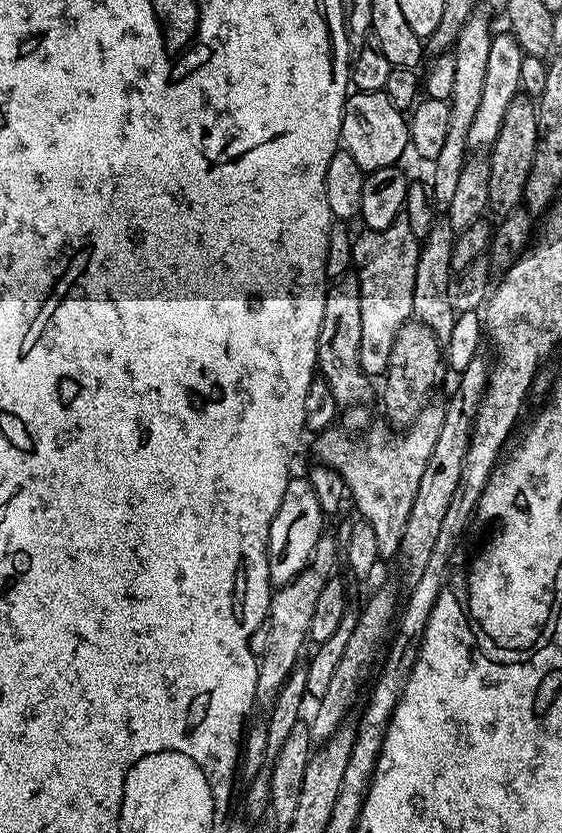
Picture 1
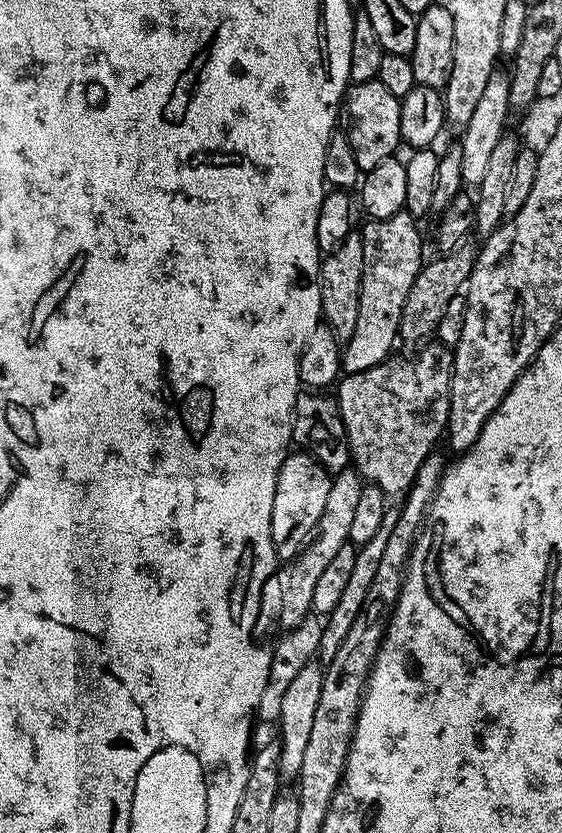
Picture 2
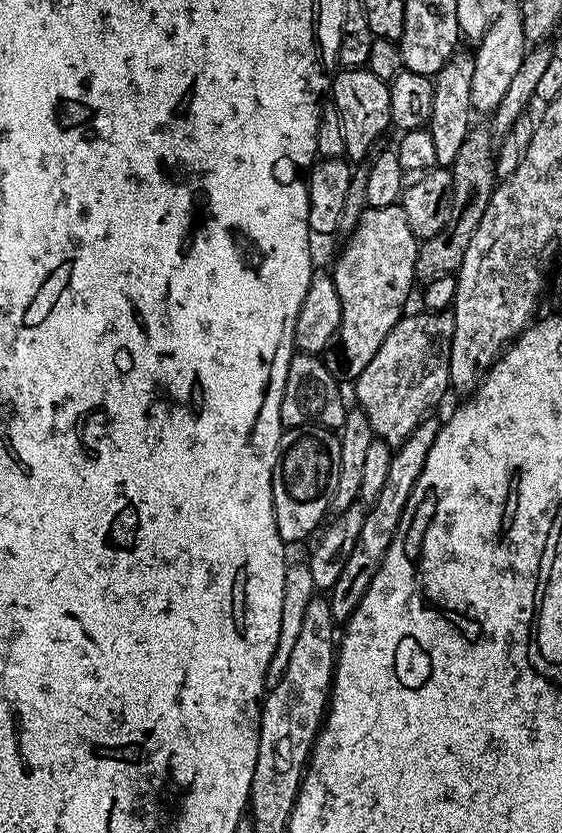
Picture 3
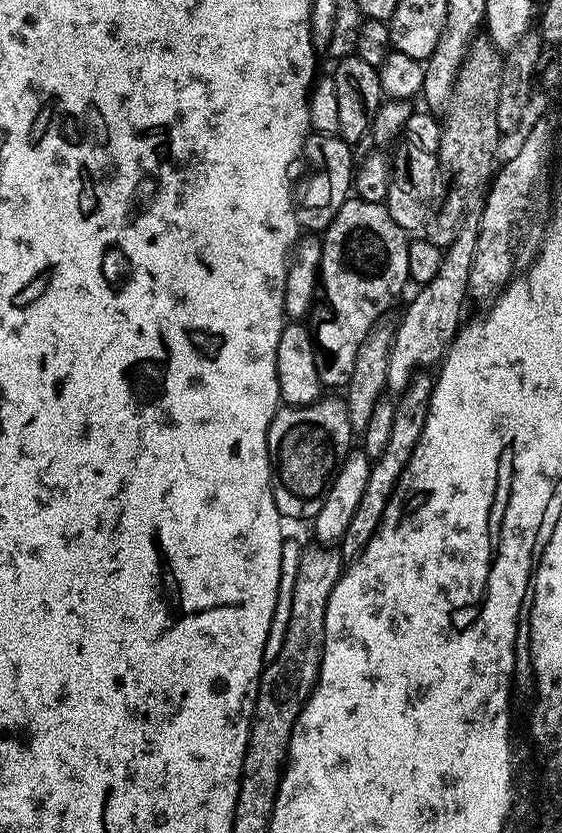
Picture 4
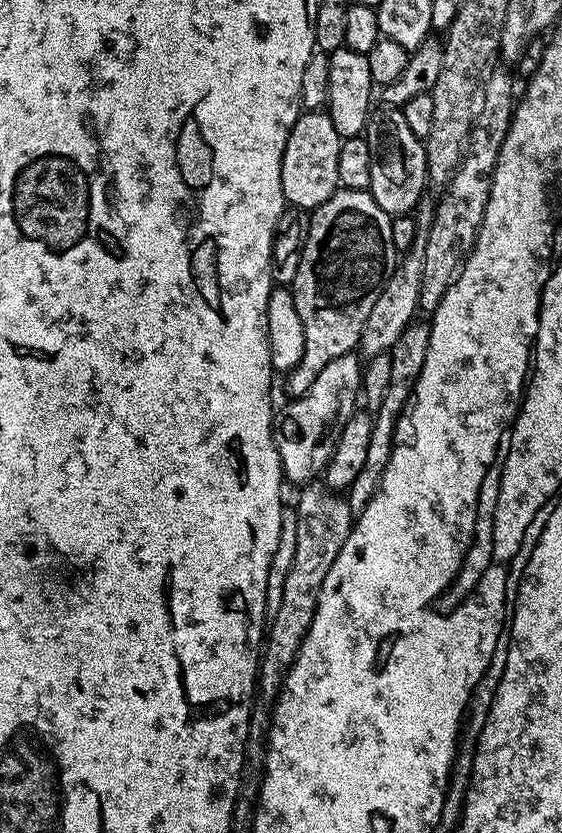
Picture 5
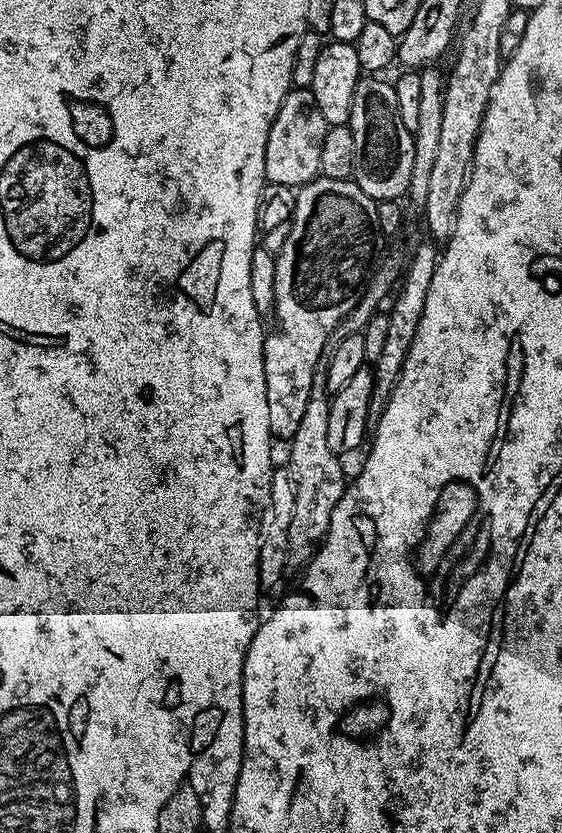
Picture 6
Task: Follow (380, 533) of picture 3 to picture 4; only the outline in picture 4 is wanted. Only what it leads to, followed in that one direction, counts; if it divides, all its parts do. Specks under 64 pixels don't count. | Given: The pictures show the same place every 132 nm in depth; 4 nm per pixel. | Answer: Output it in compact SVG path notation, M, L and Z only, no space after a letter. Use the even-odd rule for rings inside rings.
M417 374L404 387L403 392L399 393L393 410L390 438L387 439L382 454L378 454L372 460L372 469L370 470L370 479L366 481L366 490L362 493L362 498L354 510L354 518L350 518L350 526L346 526L346 534L339 542L338 551L341 557L355 558L359 556L362 550L366 550L370 538L374 538L374 534L382 522L382 514L386 514L386 506L396 489L398 478L402 478L402 474L410 462L410 454L414 454L414 446L420 441L420 435L426 426L426 414L428 413L428 403L432 397L433 383L431 375Z

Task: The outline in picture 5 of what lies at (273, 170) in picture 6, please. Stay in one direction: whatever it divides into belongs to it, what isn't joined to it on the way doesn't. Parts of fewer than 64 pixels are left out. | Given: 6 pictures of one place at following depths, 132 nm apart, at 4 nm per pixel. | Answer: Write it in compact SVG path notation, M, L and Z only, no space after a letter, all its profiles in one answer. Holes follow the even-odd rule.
M304 110L294 122L290 130L290 138L286 140L286 150L282 154L282 190L285 201L293 208L311 210L322 206L326 198L330 198L340 188L338 178L338 150L342 137L334 130L334 122L324 110Z

